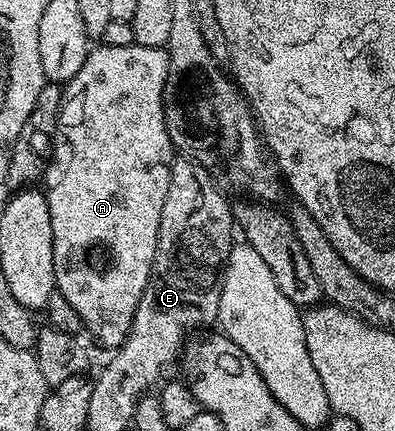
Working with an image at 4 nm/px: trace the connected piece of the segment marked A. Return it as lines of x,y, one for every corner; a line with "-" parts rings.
102,43
100,47
94,47
90,51
79,74
75,74
75,78
71,78
69,83
64,85
61,113
57,115
57,126
60,139
62,136
66,146
69,147
69,156
63,157
61,161
59,161
60,159
56,161
56,164
58,163
57,173
54,176
49,174
44,177
43,191
51,214
55,290
59,294
63,294
63,298
67,298
67,302
71,302
71,307
79,314
86,333
90,332
103,347
109,348
108,350
116,350
121,347
128,336
128,331
131,330
132,319
135,318
136,307
139,306
139,298
143,298
143,290
149,281
159,238
159,218
163,214
163,202
167,199
169,171
175,159
175,149
164,122
164,90
169,73
168,51
165,48
139,46
134,43
127,46
111,46

